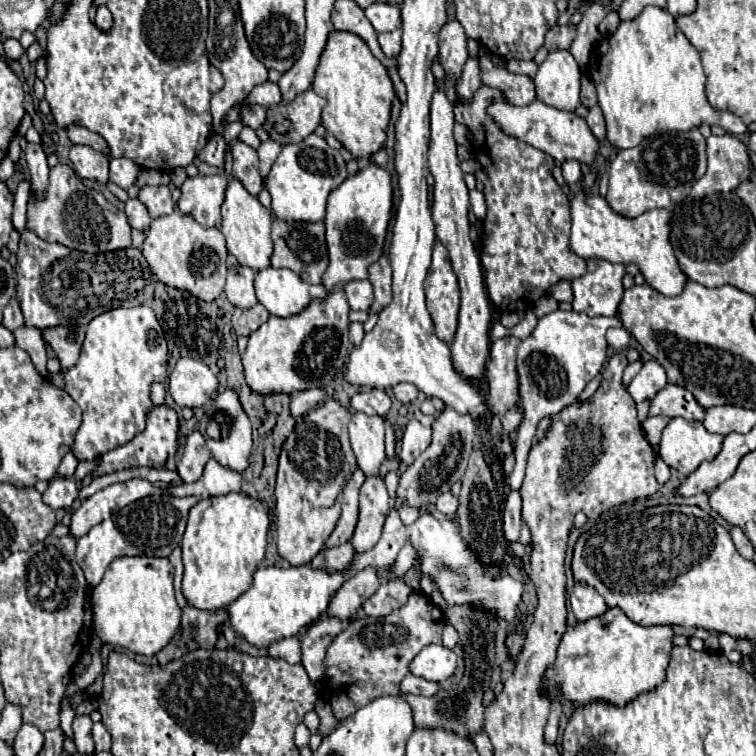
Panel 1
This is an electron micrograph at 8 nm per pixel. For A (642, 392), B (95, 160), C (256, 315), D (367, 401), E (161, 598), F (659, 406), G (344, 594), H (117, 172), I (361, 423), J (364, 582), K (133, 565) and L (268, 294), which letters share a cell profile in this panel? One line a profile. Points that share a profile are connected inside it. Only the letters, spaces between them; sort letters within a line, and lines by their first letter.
A
B
C
D
E K
F
G J
H
I
L

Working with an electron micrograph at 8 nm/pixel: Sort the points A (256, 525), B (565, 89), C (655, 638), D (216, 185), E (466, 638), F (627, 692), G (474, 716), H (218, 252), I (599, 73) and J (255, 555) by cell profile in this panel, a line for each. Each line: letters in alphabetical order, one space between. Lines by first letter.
A J
B
C F
D
E G
H
I

